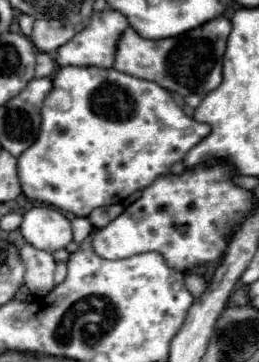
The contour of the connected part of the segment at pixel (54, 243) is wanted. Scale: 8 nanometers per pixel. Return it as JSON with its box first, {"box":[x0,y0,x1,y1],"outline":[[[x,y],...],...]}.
{"box":[21,207,73,253],"outline":[[[33,207],[23,215],[21,233],[25,241],[41,251],[55,253],[73,241],[71,221],[57,209]]]}

